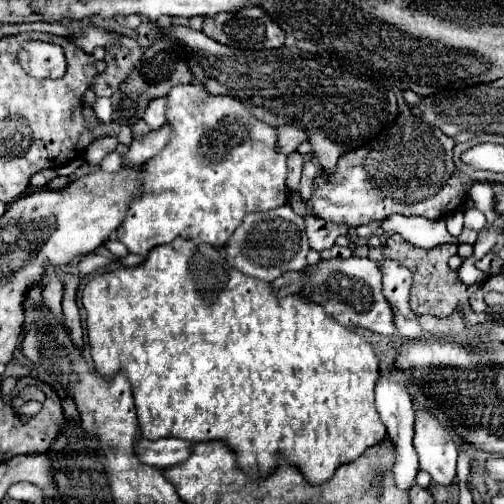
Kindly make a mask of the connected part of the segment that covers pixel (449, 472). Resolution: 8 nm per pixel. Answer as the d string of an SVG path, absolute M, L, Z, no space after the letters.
M415 402L415 450L419 454L421 470L429 472L433 482L451 486L457 474L457 444L451 432L431 414L425 412L423 404Z

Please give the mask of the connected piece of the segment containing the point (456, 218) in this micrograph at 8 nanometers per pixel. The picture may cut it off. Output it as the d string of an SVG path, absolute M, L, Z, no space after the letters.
M461 210L451 212L451 214L445 218L445 222L447 222L447 230L451 232L451 236L459 236L461 230L463 230L463 212L461 212Z

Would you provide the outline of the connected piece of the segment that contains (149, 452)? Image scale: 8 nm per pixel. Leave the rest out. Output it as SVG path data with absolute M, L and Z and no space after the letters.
M161 438L161 440L139 440L135 442L135 454L141 462L155 468L167 468L179 464L189 456L189 444L179 438Z

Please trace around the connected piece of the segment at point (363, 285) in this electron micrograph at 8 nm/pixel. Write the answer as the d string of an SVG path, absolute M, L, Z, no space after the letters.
M351 256L347 260L319 260L313 266L307 266L303 272L301 296L305 300L323 306L327 316L335 318L345 328L365 328L383 336L395 334L393 312L387 300L381 294L381 270L377 262L369 258Z

